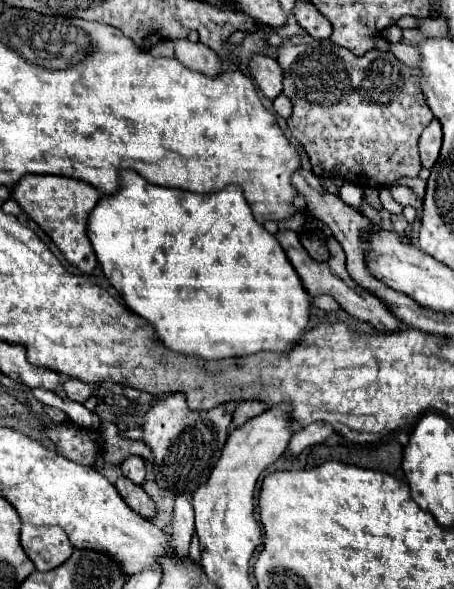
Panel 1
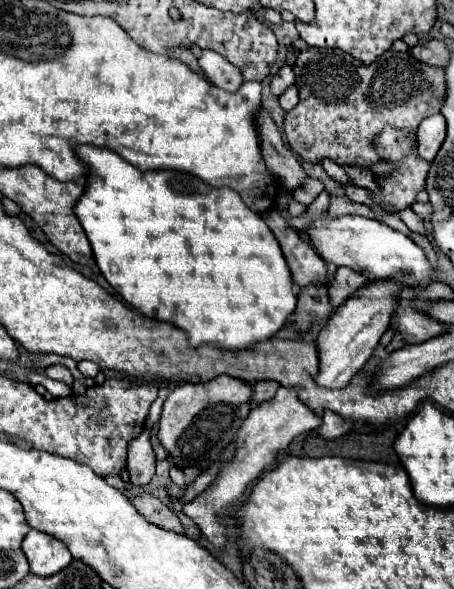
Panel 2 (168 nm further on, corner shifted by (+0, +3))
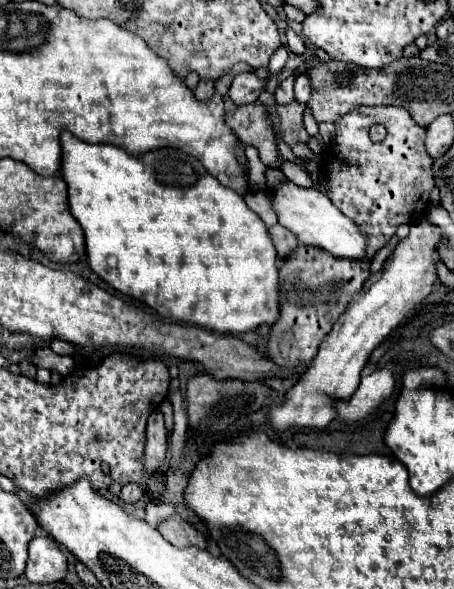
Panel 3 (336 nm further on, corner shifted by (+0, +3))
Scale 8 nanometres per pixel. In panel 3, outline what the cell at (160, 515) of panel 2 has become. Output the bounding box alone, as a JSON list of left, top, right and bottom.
[156,514,206,548]

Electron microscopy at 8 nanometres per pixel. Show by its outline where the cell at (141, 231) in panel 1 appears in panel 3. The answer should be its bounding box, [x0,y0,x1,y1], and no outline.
[60,132,280,334]

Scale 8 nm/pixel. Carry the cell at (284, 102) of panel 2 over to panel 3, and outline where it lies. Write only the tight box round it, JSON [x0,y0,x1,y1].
[294,74,310,104]

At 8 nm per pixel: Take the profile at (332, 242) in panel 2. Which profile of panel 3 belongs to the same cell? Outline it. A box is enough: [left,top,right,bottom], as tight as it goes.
[272,182,368,260]

